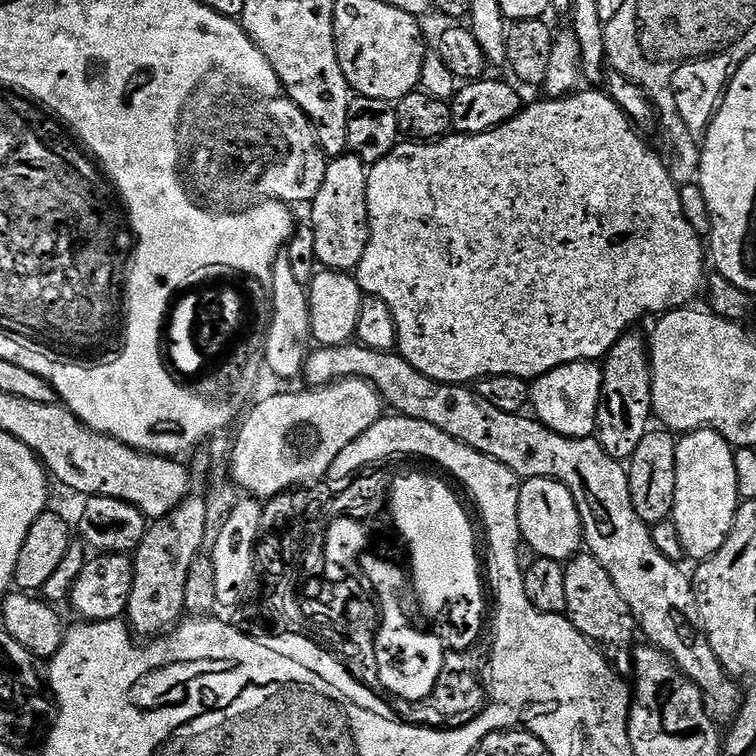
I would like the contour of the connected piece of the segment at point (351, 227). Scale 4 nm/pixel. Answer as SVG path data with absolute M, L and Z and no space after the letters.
M345 154L329 159L326 178L322 190L310 201L312 217L310 223L314 230L314 250L317 261L325 269L333 272L351 273L362 262L368 245L368 185L369 165L362 158Z

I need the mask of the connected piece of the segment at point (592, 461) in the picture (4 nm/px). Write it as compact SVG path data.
M359 342L340 344L336 348L317 347L304 364L302 376L303 379L309 380L307 383L313 388L322 388L325 384L331 384L333 380L357 378L367 380L379 390L381 400L393 413L425 420L430 422L430 426L438 426L442 434L450 434L450 438L502 462L502 466L509 468L521 481L550 478L565 484L570 494L574 494L574 502L582 518L583 543L587 551L596 556L598 562L602 562L602 566L606 566L606 574L610 574L614 586L618 586L618 594L626 598L626 606L630 606L643 639L645 636L648 639L645 641L651 647L659 648L661 652L667 654L676 667L685 672L698 686L698 690L704 696L704 706L717 725L731 725L744 704L742 688L740 692L739 686L736 685L739 683L724 671L720 659L714 654L714 650L710 650L710 642L700 621L698 602L689 573L687 571L684 573L680 569L681 565L673 560L669 553L659 550L657 538L652 537L653 529L644 524L634 510L625 465L610 454L606 454L599 440L592 436L582 438L563 436L528 414L519 412L506 414L506 410L498 410L498 406L486 402L486 398L482 398L471 387L462 384L439 384L436 380L426 378L426 374L414 370L414 366L410 366L410 362L403 360L395 351L375 352Z

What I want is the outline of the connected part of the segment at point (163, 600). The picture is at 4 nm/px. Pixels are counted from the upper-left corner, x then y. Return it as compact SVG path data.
M190 494L174 511L157 517L149 525L147 534L136 549L133 557L134 587L130 594L126 620L137 637L156 638L181 623L185 613L186 577L190 562L202 552L206 508L205 497Z

